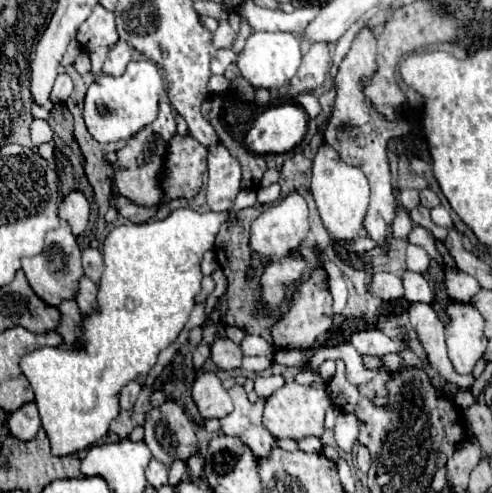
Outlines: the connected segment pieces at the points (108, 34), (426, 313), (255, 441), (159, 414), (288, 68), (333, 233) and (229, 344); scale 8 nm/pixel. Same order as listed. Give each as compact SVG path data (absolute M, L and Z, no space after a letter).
M96 5L90 13L90 17L80 25L78 29L78 43L88 51L92 59L92 73L102 73L102 63L108 53L108 49L118 41L114 13L104 9L102 5Z
M412 303L410 309L410 323L414 331L418 333L418 339L428 355L430 365L438 371L440 377L446 381L454 383L458 389L470 389L474 383L472 375L460 375L454 371L452 363L446 357L446 347L444 347L444 325L434 313L434 309L426 303Z
M242 385L230 387L228 393L234 401L234 411L224 419L220 419L222 431L226 435L232 435L244 441L256 457L266 457L276 441L268 433L268 429L262 425L264 399L260 397L256 403L250 403Z
M164 401L160 407L152 407L148 411L144 421L144 443L152 451L152 457L162 461L164 465L170 465L174 459L186 461L192 453L198 453L194 423L186 417L182 405L178 405L176 401Z
M256 31L246 39L246 47L244 51L238 55L238 69L242 73L242 77L252 85L252 87L264 87L264 89L280 89L284 85L290 83L290 79L296 75L300 66L300 59L304 57L302 46L304 49L310 50L310 39L302 39L302 37L294 37L292 33L270 33L270 31Z
M322 145L314 159L314 171L312 171L312 195L320 213L320 219L324 227L328 229L330 237L336 241L352 241L360 231L368 209L368 197L370 197L370 185L364 173L352 165L346 165L338 153L330 145Z
M220 337L212 343L210 349L210 359L216 365L216 369L238 369L240 361L242 361L242 351L240 345L236 345L234 341L230 341L228 337Z

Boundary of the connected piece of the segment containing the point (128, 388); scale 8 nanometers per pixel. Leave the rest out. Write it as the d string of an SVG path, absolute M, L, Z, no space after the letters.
M130 381L128 385L122 387L122 391L118 393L118 399L120 399L120 409L130 409L134 405L134 401L138 399L138 393L142 389L142 383L140 381Z

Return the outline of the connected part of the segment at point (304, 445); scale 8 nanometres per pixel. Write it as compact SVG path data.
M306 437L306 439L300 439L298 441L298 447L306 453L320 453L322 451L322 443L318 437Z

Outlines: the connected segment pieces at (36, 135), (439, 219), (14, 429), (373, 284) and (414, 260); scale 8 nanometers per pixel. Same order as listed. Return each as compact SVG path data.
M32 119L32 125L30 125L30 135L32 135L32 143L38 147L40 143L46 143L46 141L52 141L54 133L50 129L50 125L44 121L44 119Z
M438 205L438 207L434 207L434 223L438 225L438 227L454 227L452 225L452 219L450 219L450 213L442 207L442 205Z
M28 403L28 405L20 407L18 411L14 411L10 415L10 419L8 419L8 429L20 441L34 439L36 433L38 433L38 429L40 429L38 407L34 403Z
M374 273L370 283L368 283L368 293L382 299L382 301L390 301L390 299L400 299L404 295L404 289L402 289L402 281L400 277L392 275L392 273Z
M408 245L406 263L408 263L408 269L410 269L410 271L424 273L424 271L428 269L430 257L428 257L428 253L426 253L422 247L418 247L418 245Z

